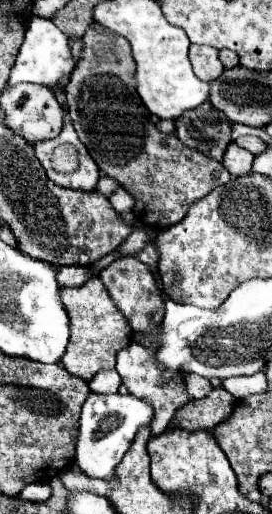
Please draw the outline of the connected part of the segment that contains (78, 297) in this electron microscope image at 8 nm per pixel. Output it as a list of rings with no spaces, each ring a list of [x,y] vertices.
[[[91,277],[81,287],[61,289],[59,297],[71,321],[71,341],[67,343],[67,353],[61,357],[61,365],[83,381],[91,381],[103,369],[115,369],[115,355],[133,341],[133,329],[113,305],[101,279]]]

